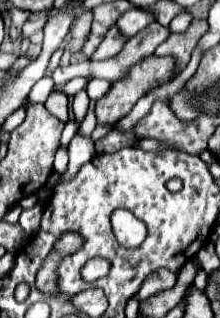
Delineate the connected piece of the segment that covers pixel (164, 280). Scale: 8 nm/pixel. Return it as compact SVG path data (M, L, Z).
M157 269L157 271L153 271L153 273L143 281L143 285L141 285L141 289L139 289L137 295L145 299L145 297L149 297L149 295L153 295L153 293L171 289L171 287L175 285L175 281L177 281L175 271L171 271L171 269Z

